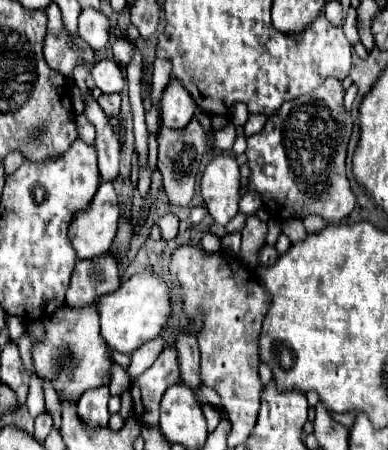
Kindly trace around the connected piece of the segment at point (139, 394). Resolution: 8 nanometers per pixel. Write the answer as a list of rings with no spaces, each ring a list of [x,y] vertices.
[[[167,346],[163,354],[155,360],[151,368],[147,368],[141,376],[131,382],[131,396],[133,396],[133,416],[141,424],[159,424],[159,404],[167,388],[181,382],[177,350]]]

